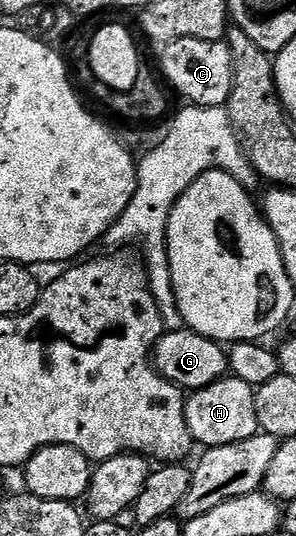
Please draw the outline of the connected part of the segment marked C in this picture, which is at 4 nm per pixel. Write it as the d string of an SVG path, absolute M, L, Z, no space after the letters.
M182 38L165 45L162 52L164 55L160 58L160 66L164 69L163 81L173 91L176 89L185 98L185 103L194 106L227 107L232 91L232 57L227 41Z

